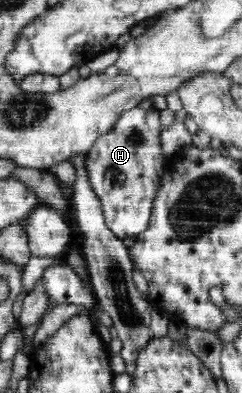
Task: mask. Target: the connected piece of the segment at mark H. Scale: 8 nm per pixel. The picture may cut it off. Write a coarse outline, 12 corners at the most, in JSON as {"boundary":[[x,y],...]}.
{"boundary":[[138,106],[87,152],[118,239],[146,231],[166,157],[160,112]]}

